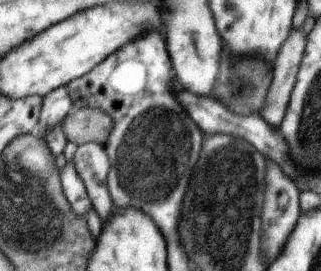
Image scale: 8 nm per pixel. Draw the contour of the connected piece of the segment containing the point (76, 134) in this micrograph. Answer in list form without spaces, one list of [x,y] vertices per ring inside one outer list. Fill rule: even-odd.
[[[85,106],[73,108],[61,123],[66,141],[77,146],[92,141],[104,144],[113,129],[111,116],[98,108]]]

